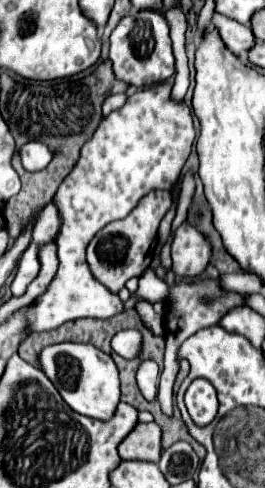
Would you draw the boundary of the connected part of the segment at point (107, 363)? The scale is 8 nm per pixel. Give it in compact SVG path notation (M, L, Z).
M62 342L46 346L46 350L38 354L38 364L74 412L96 420L110 420L114 416L120 402L120 380L118 368L108 354L92 344Z

